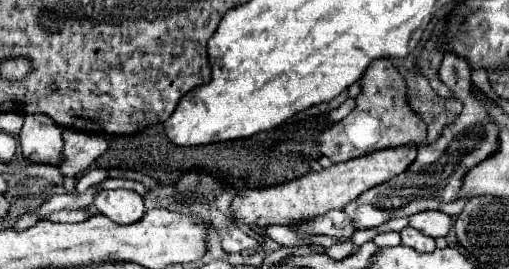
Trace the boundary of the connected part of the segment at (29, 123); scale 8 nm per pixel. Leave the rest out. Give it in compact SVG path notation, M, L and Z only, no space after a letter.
M28 114L20 132L20 148L30 162L60 166L64 160L62 128L44 114Z

